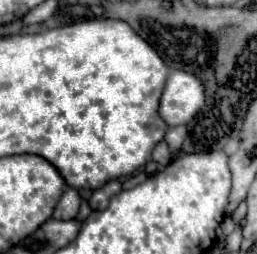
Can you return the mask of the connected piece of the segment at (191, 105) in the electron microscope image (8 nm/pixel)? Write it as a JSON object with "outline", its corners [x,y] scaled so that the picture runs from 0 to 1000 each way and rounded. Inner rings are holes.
{"outline":[[[669,280],[630,390],[623,390],[623,461],[661,492],[724,492],[747,476],[770,437],[794,421],[794,327],[778,303],[732,280]]]}

